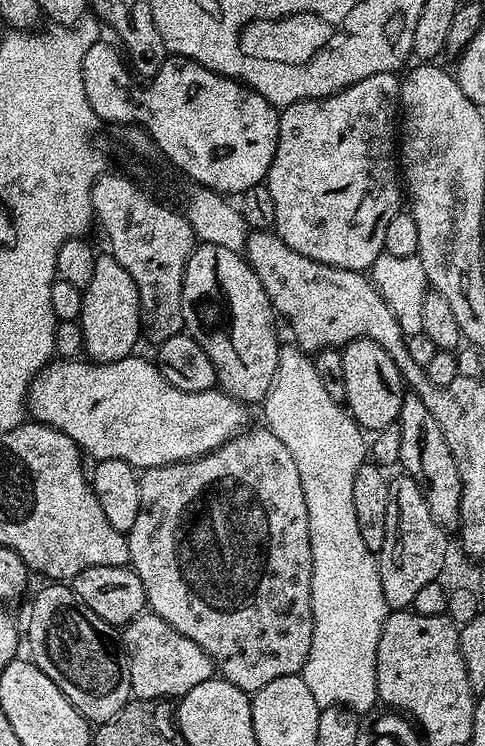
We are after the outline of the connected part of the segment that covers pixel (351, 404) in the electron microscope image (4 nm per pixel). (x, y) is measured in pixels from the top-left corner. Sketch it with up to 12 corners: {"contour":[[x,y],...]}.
{"contour":[[373,340],[342,349],[346,408],[375,434],[400,419],[406,385]]}

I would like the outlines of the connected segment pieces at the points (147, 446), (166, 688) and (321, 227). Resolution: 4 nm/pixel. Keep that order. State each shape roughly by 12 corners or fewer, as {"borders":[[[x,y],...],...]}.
{"borders":[[[56,358],[28,412],[93,461],[165,468],[222,447],[247,411],[153,361]],[[150,610],[123,625],[133,697],[213,679],[202,646]],[[400,81],[280,112],[290,250],[351,272],[402,211]]]}

